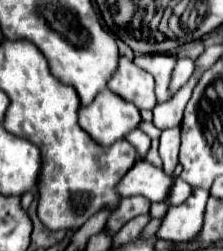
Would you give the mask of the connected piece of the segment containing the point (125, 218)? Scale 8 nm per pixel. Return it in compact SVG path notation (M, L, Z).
M126 197L120 201L118 209L114 211L114 215L108 217L104 231L108 235L114 235L122 225L126 225L130 219L138 217L138 215L146 215L150 209L150 201L146 201L144 197Z

